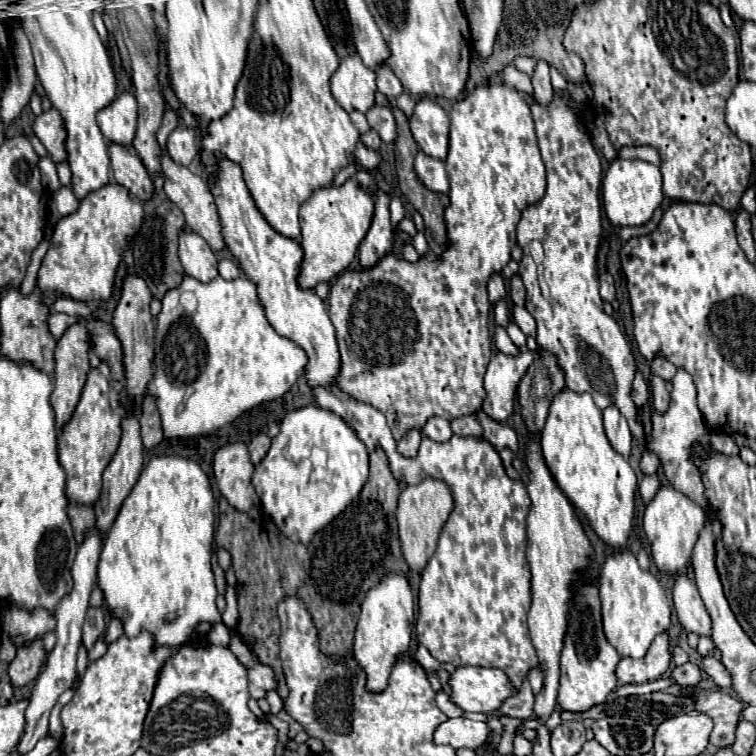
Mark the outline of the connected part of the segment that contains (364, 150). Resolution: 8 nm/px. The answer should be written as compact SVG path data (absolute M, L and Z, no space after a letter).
M361 141L357 143L357 149L355 149L355 161L363 163L365 167L379 167L381 163L381 153L379 151L373 151L369 147L365 147Z

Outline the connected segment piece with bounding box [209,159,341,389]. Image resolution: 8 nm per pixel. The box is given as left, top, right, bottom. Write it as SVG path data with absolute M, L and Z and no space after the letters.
M219 159L219 179L209 185L215 197L223 237L227 249L237 259L239 267L245 271L247 279L257 285L257 297L263 307L263 313L271 327L281 335L297 343L307 353L305 377L309 387L333 387L341 371L341 357L335 341L335 327L327 315L325 303L315 295L313 289L301 289L297 283L299 265L303 259L303 249L297 241L279 235L255 207L247 185L241 177L241 169L227 161Z

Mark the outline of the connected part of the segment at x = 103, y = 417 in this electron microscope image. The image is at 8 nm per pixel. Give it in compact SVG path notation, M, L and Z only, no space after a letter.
M107 363L91 369L81 391L81 399L71 415L71 419L61 427L57 435L57 455L59 465L67 475L67 499L77 505L93 505L101 493L101 475L115 455L121 439L121 419L125 411L119 403L123 385L111 379Z

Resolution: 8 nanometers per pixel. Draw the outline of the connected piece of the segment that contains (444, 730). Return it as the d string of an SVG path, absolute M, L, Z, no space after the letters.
M465 717L447 719L435 729L433 743L437 745L451 745L455 749L467 747L467 749L479 749L487 741L489 729L483 721L471 721Z

